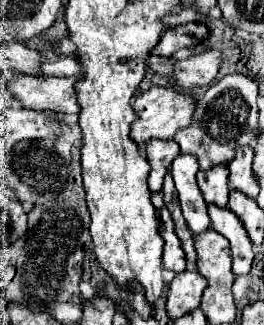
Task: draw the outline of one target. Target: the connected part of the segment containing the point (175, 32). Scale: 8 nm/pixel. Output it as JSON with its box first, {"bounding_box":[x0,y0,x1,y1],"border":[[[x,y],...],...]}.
{"bounding_box":[151,23,207,57],"border":[[[185,23],[185,25],[177,25],[171,31],[163,33],[163,39],[159,39],[155,51],[151,55],[163,55],[163,57],[171,57],[177,49],[183,47],[195,47],[197,43],[201,43],[207,37],[207,27],[203,23]]]}

